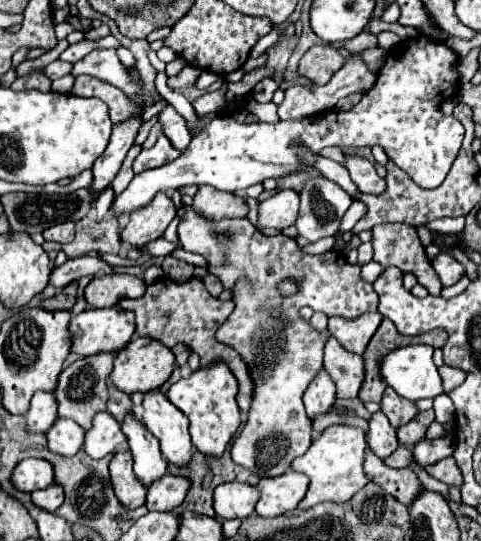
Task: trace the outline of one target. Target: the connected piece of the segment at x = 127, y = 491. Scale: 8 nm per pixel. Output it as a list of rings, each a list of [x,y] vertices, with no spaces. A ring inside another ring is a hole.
[[[116,452],[110,462],[110,476],[112,486],[118,500],[128,508],[134,510],[146,502],[146,486],[136,478],[132,470],[132,454],[130,452]]]

